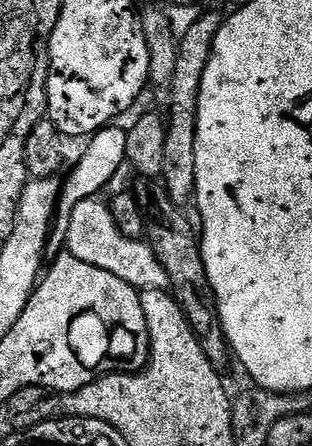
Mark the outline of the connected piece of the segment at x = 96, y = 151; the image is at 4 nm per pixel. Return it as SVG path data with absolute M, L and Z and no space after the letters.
M118 126L101 128L85 141L86 149L83 150L82 157L75 162L74 169L66 176L66 181L64 179L61 181L54 226L50 234L50 241L46 244L47 257L61 256L66 248L72 210L76 210L76 206L80 206L80 202L95 199L99 195L98 191L102 187L106 188L118 169L126 164L127 129L114 127Z

